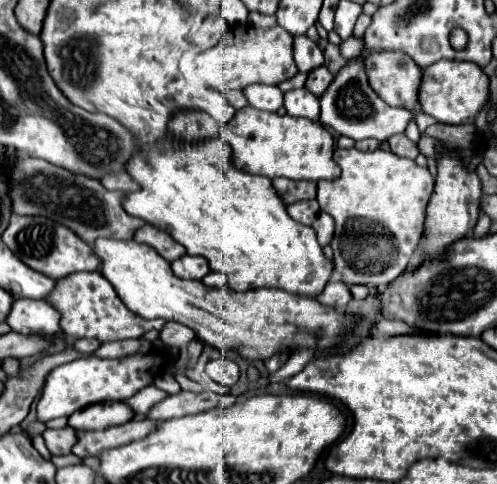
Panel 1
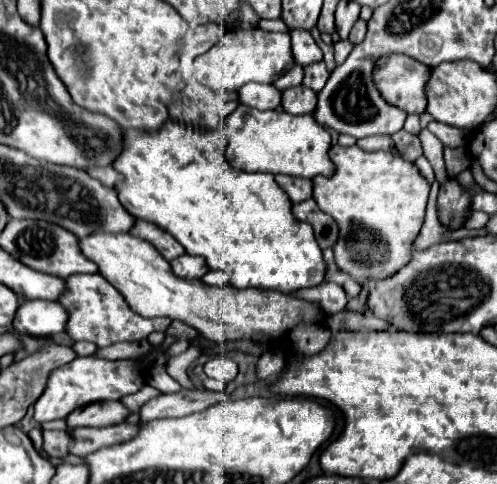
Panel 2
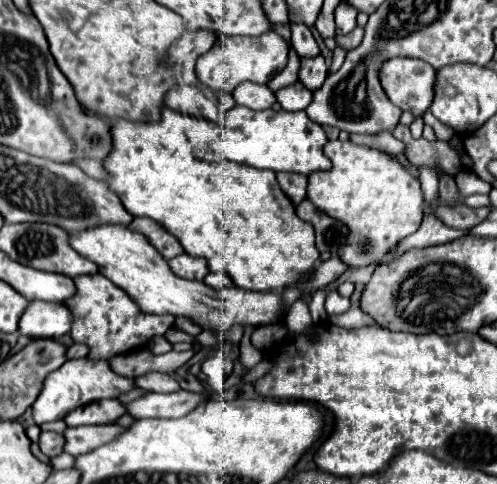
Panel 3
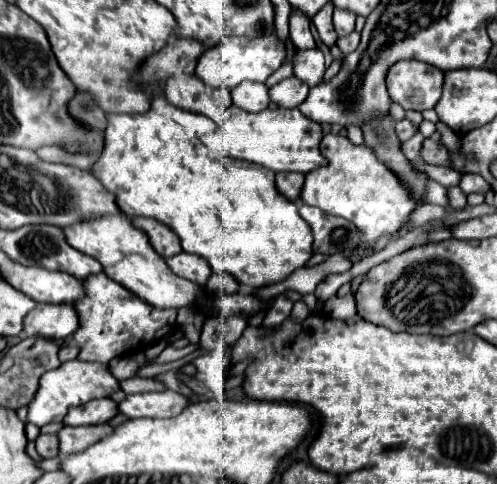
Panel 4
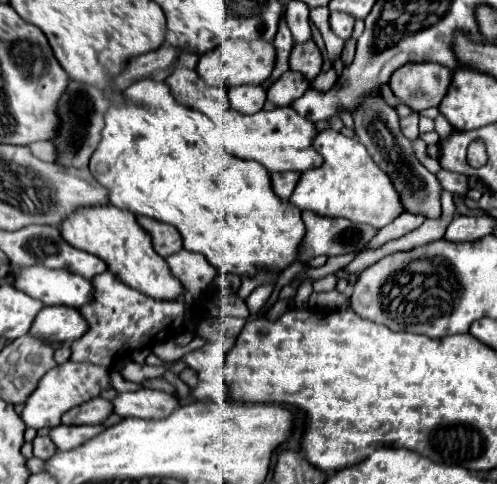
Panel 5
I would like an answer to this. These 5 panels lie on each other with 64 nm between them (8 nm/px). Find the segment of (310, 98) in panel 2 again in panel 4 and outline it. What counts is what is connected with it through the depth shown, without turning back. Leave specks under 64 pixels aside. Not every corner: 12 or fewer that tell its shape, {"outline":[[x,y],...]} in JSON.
{"outline":[[288,76],[270,88],[270,100],[296,108],[308,96],[308,84]]}

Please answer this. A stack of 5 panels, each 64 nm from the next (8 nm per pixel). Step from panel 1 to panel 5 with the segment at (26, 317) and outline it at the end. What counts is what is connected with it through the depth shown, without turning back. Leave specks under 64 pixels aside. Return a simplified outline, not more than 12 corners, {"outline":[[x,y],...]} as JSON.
{"outline":[[44,306],[30,334],[48,344],[84,336],[76,308]]}

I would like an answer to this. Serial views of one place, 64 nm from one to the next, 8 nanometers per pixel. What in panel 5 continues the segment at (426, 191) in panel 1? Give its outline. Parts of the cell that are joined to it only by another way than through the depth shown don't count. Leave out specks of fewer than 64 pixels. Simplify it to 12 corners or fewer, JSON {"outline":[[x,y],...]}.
{"outline":[[326,128],[320,168],[288,198],[302,212],[376,228],[402,212],[356,138]]}

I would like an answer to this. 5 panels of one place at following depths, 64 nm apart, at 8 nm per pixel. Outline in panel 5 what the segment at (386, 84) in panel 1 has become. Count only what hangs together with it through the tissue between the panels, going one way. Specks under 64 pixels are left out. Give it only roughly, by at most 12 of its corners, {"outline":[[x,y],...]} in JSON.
{"outline":[[404,64],[388,84],[420,112],[442,102],[454,70]]}

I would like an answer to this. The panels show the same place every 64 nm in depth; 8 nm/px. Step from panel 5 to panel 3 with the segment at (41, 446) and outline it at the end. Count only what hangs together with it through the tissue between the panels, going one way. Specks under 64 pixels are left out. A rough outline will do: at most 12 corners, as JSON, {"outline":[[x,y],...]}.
{"outline":[[42,432],[40,450],[54,458],[62,454],[64,436]]}

